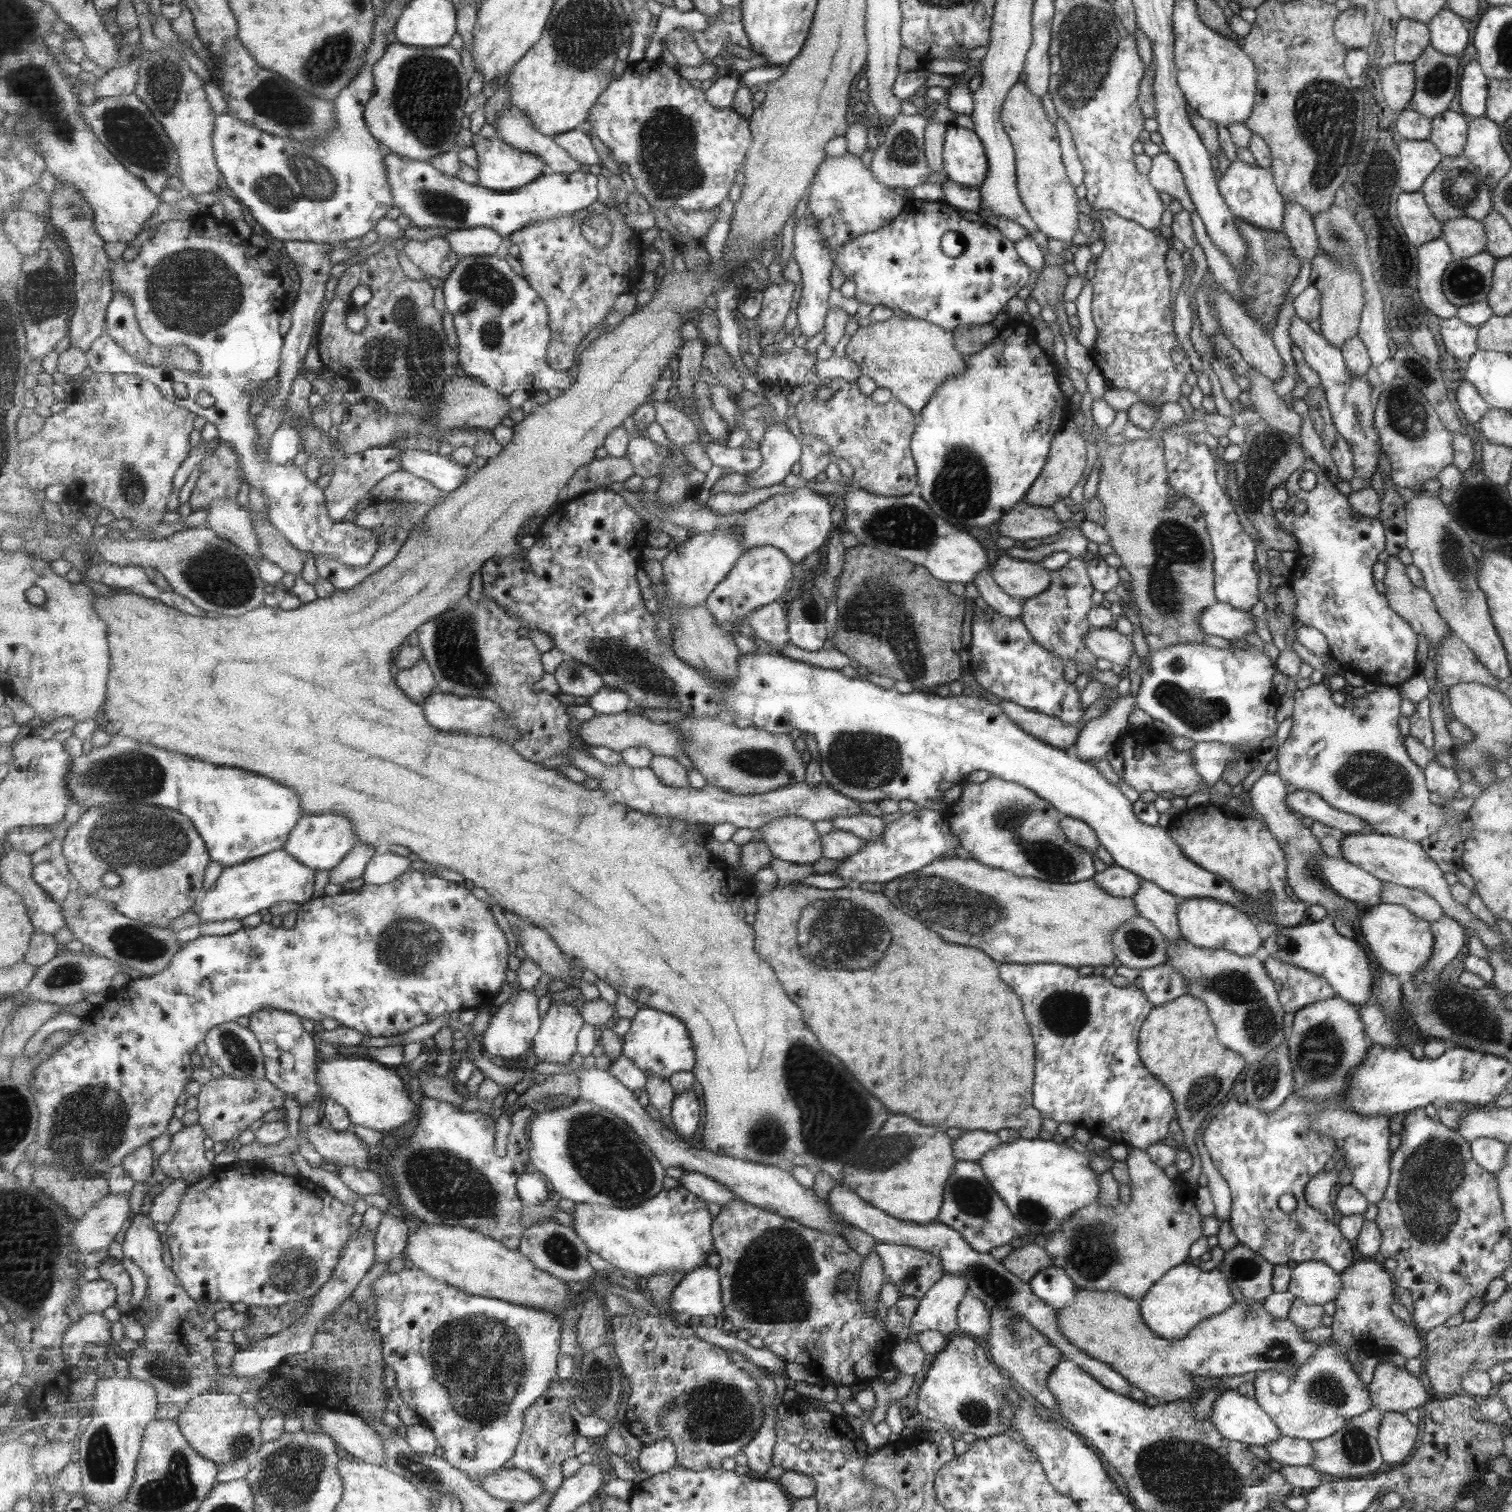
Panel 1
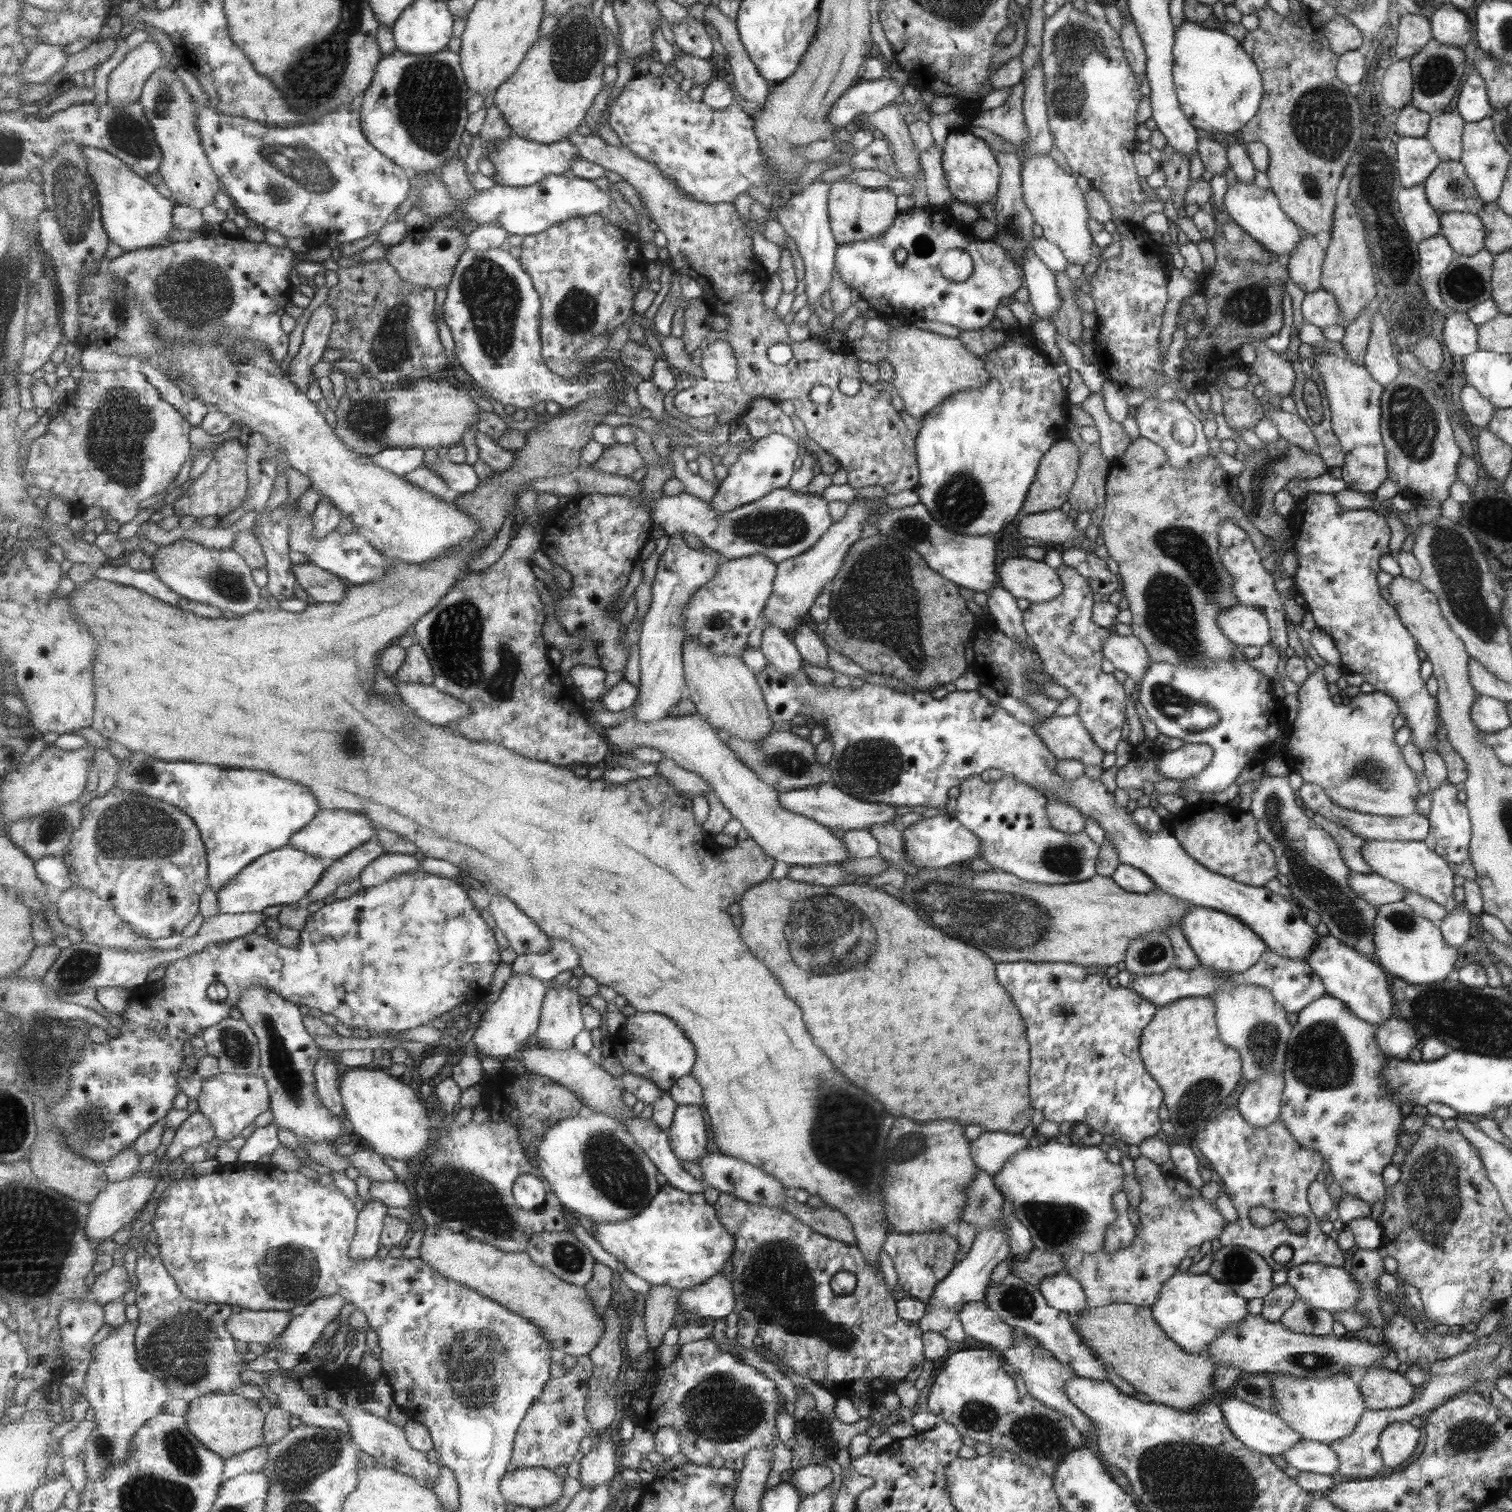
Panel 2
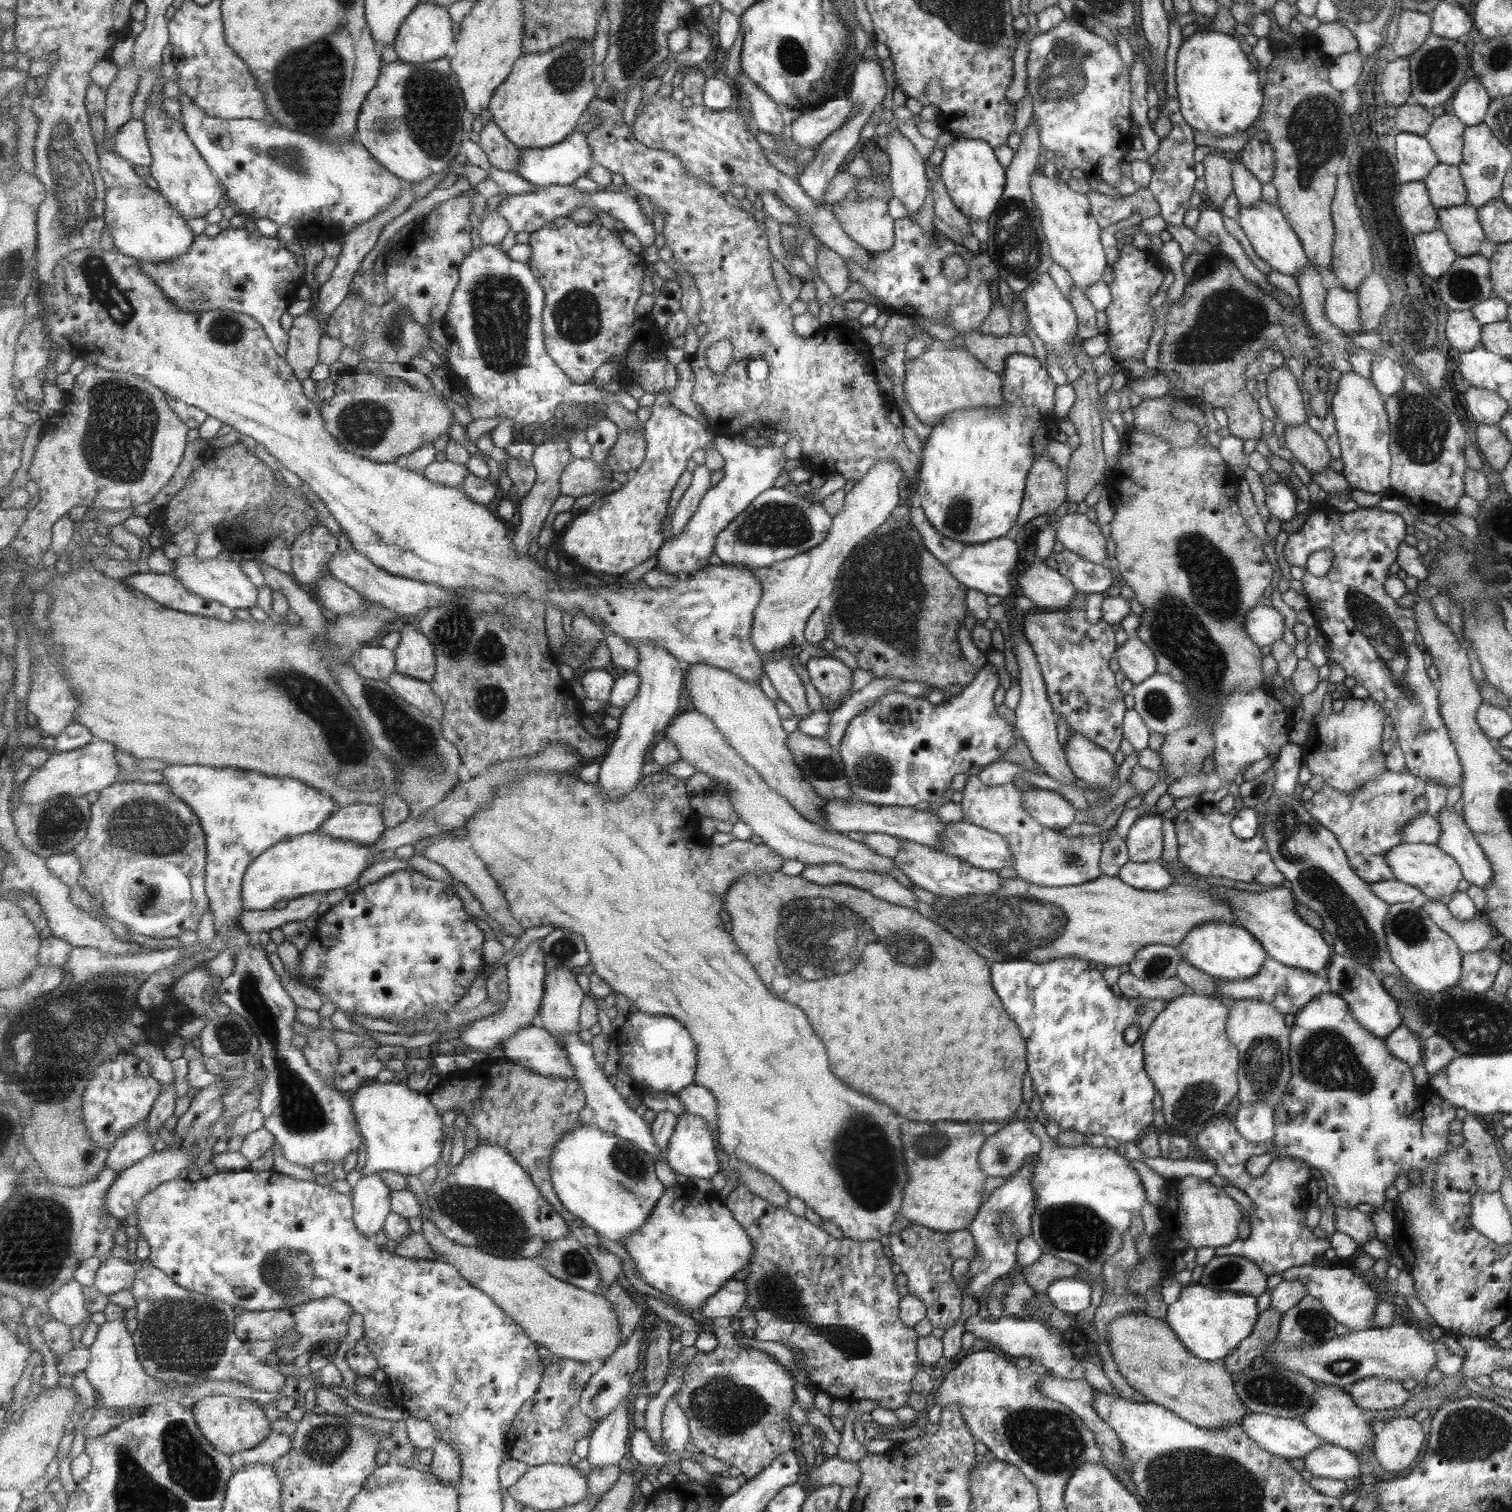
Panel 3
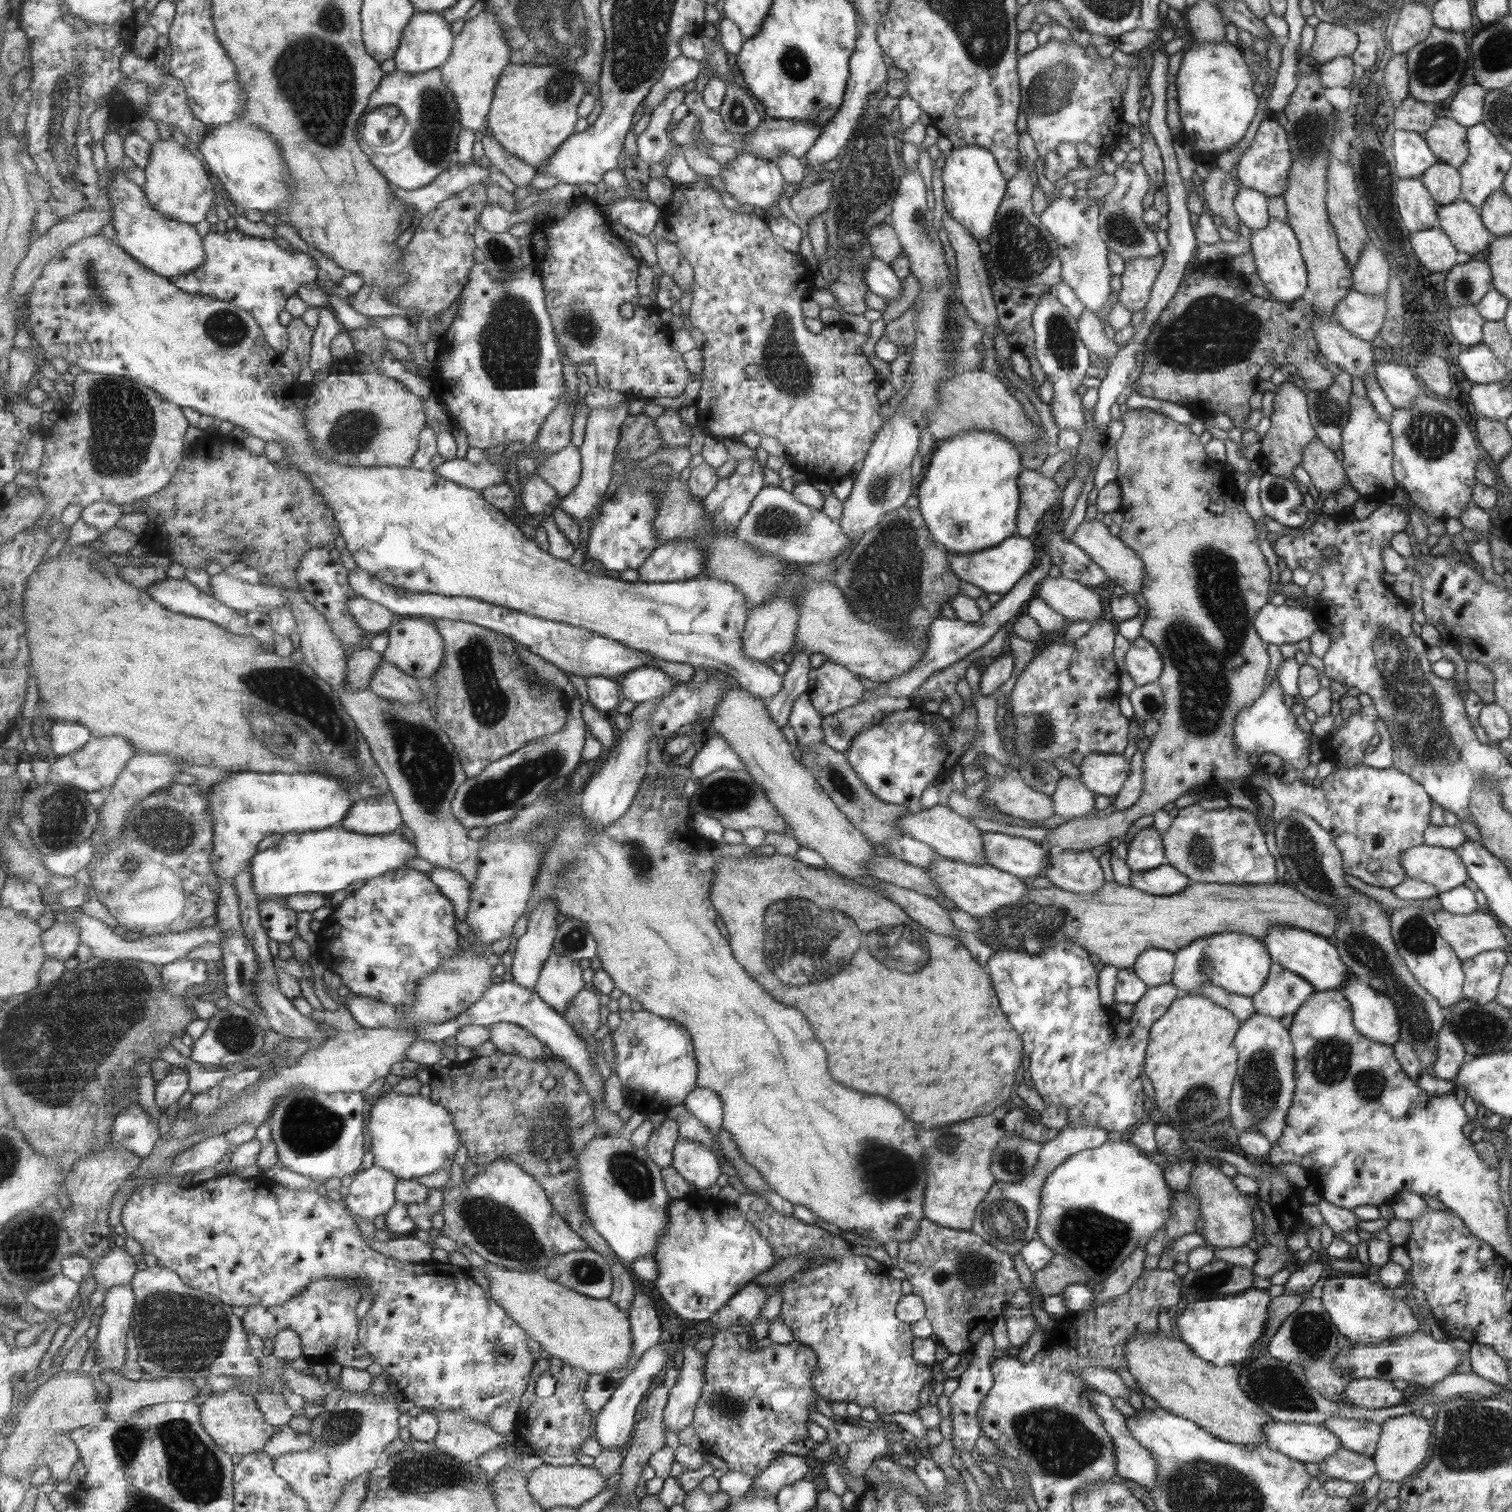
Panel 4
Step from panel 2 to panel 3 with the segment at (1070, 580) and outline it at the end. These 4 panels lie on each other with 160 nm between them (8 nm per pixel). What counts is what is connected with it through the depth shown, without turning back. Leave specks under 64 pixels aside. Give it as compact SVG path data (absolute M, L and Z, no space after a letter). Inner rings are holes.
M1076 591L1071 600L1061 609L1054 609L1051 612L1027 612L1021 613L1022 631L1027 642L1033 649L1033 656L1037 660L1047 700L1053 707L1053 716L1064 719L1067 730L1071 734L1081 734L1087 740L1100 746L1103 750L1112 755L1117 752L1119 740L1121 740L1121 722L1123 722L1123 694L1115 688L1113 672L1107 668L1107 662L1115 650L1115 638L1113 638L1112 626L1101 620L1095 624L1089 624L1085 620L1085 594Z

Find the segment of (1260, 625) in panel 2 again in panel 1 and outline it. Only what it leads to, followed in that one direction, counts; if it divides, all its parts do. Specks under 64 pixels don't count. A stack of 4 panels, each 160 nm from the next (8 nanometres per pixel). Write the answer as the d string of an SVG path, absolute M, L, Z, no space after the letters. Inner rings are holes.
M1221 602L1204 608L1196 623L1205 635L1219 636L1228 641L1236 638L1245 640L1244 634L1255 629L1249 611L1243 612Z

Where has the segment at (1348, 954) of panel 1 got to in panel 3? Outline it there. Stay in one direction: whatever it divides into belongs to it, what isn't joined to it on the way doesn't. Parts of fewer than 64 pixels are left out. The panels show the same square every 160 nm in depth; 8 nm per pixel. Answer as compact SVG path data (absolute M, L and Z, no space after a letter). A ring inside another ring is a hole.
M1332 951L1323 976L1326 977L1326 991L1346 1000L1354 1019L1372 1035L1383 1040L1402 1022L1401 1012L1398 1008L1399 1002L1386 991L1382 982L1375 978L1375 972L1371 968L1360 965L1351 957Z

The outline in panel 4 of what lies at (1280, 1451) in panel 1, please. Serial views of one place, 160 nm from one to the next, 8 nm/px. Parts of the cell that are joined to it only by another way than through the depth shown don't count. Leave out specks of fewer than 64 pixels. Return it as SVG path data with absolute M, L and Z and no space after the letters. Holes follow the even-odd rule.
M1341 1447L1318 1464L1318 1472L1335 1480L1356 1484L1370 1478L1376 1470L1372 1457Z

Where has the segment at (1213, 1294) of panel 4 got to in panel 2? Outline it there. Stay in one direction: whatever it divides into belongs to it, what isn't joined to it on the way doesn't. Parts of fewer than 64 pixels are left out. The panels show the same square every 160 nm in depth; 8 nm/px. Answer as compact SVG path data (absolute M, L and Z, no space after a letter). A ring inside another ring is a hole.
M1215 1246L1214 1257L1207 1270L1207 1276L1219 1284L1227 1285L1227 1288L1234 1290L1236 1294L1245 1300L1252 1298L1262 1299L1274 1287L1272 1284L1272 1271L1262 1256L1248 1248L1240 1246Z

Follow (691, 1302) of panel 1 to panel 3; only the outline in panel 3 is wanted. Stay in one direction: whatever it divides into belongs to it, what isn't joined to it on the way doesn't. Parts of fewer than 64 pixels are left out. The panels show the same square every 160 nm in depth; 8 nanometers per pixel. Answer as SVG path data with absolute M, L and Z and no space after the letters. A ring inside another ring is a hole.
M729 1280L723 1288L710 1296L700 1311L701 1318L734 1319L735 1314L744 1308L748 1297L747 1285L744 1281Z

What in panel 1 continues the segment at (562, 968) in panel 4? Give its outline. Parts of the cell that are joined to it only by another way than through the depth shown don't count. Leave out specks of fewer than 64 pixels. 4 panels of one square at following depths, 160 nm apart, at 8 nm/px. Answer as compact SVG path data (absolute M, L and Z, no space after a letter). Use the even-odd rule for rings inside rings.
M551 1003L535 1037L534 1054L540 1062L567 1064L578 1053L578 1036L585 1023L577 1003Z

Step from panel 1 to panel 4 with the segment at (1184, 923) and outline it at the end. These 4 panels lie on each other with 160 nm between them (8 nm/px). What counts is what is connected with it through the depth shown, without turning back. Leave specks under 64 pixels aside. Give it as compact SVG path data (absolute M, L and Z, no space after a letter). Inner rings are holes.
M1221 932L1192 940L1187 946L1174 952L1171 982L1178 988L1179 996L1200 994L1203 983L1212 982L1227 992L1249 997L1265 983L1270 970L1270 953L1265 944L1255 936L1238 932Z

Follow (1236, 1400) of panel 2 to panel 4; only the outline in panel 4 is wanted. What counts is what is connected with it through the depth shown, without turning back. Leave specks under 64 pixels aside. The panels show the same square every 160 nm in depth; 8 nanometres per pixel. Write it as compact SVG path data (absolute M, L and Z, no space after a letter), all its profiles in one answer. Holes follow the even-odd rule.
M1271 1421L1263 1424L1262 1434L1280 1453L1301 1463L1319 1464L1341 1448L1338 1437L1321 1425Z

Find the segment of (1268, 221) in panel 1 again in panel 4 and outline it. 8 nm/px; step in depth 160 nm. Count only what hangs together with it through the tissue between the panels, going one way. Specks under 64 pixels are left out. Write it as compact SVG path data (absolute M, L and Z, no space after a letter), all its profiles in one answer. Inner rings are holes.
M1269 218L1265 228L1250 231L1249 245L1256 274L1271 293L1271 298L1283 302L1301 298L1307 282L1306 264L1302 260L1298 240L1290 226L1285 222L1281 222L1281 220Z

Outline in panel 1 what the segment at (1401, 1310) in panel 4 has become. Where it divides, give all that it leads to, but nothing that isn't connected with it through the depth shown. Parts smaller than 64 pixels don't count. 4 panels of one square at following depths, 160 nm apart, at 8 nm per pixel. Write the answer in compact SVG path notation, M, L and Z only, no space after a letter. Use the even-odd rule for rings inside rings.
M1305 1261L1291 1265L1288 1291L1303 1304L1321 1307L1342 1291L1342 1278L1323 1261Z

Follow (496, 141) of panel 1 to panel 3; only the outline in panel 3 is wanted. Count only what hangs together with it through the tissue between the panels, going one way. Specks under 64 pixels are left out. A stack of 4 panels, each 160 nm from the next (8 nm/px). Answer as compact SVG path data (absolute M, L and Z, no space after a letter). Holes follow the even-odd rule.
M579 128L557 145L521 151L516 172L537 188L555 186L555 184L571 186L579 177L589 176L591 165L594 163L593 153L588 145L586 133L581 133Z

